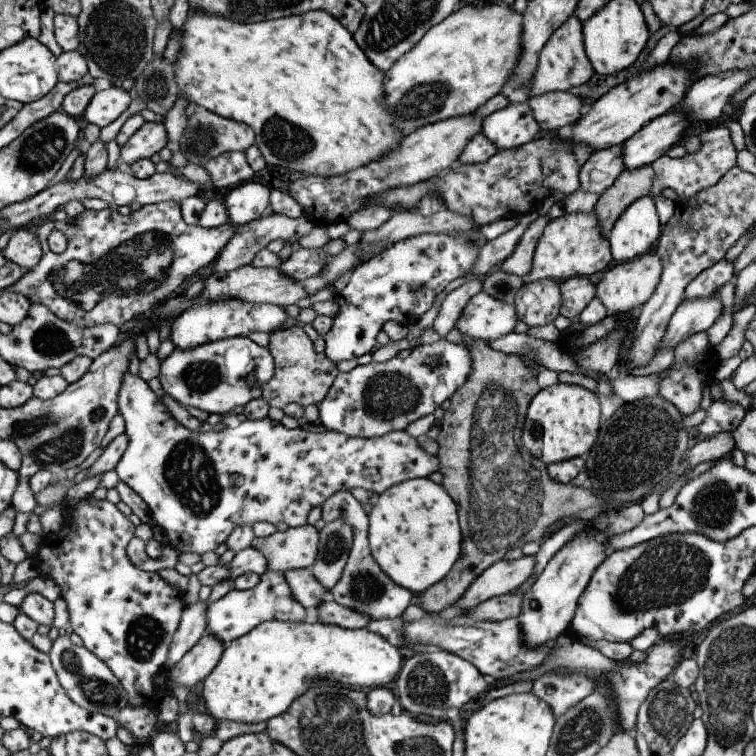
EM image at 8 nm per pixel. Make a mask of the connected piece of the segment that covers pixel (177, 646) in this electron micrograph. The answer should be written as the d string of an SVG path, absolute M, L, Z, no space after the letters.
M195 602L186 605L181 612L177 631L173 634L167 650L167 658L163 662L164 670L171 668L197 644L197 640L205 633L205 603Z

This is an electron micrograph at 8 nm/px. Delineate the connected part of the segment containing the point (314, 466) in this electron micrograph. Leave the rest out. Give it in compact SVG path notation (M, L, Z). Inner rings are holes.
M127 370L117 390L117 412L124 421L127 446L115 466L115 475L147 505L150 521L165 532L169 548L177 553L201 555L214 551L225 543L233 528L243 524L283 522L296 528L306 524L311 508L321 506L335 492L362 488L377 496L405 480L427 478L439 468L437 456L427 454L405 431L377 438L349 437L336 431L305 432L299 427L287 430L266 417L245 420L237 428L225 427L221 432L192 432L175 422L149 386ZM231 476L241 476L243 482L233 484Z

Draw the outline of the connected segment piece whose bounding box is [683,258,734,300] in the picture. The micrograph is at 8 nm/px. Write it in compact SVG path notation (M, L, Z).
M725 258L703 270L684 289L683 300L695 300L695 298L709 298L717 295L717 291L726 282L733 281L734 264L727 262Z

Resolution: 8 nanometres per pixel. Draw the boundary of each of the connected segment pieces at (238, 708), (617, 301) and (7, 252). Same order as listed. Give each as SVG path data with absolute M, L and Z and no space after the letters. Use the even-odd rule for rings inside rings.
M261 622L229 642L217 665L199 684L202 706L214 721L255 724L283 714L307 684L328 682L377 688L395 680L405 655L379 634L321 622Z
M643 254L639 258L609 267L601 280L595 285L595 297L601 302L608 315L631 313L639 310L653 294L659 281L661 264L655 254Z
M25 227L11 232L7 246L1 251L2 256L21 270L29 271L37 265L41 257L39 242L34 234Z

